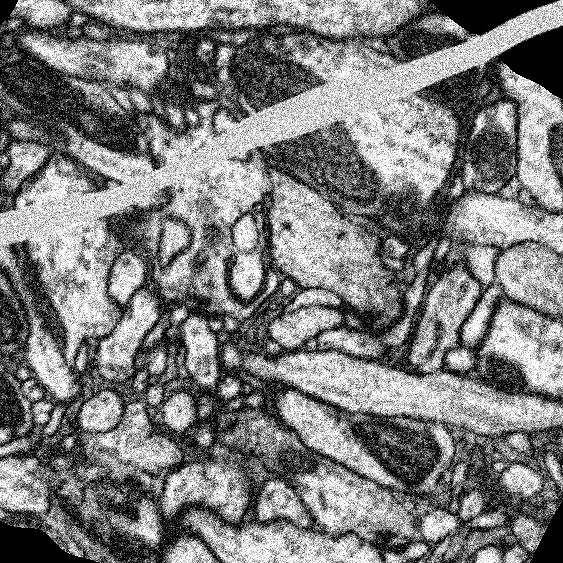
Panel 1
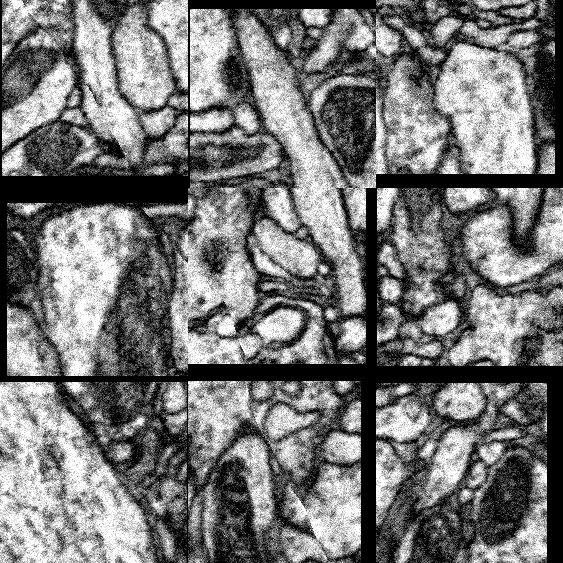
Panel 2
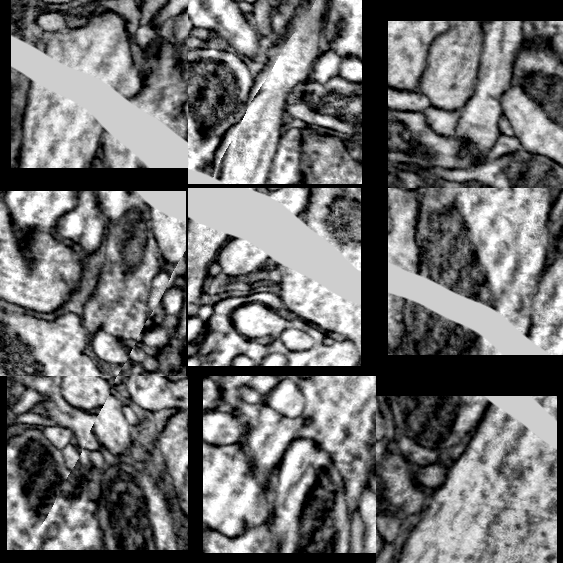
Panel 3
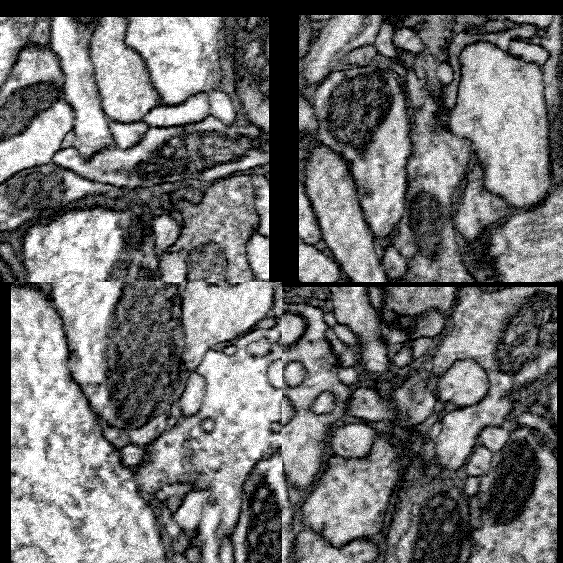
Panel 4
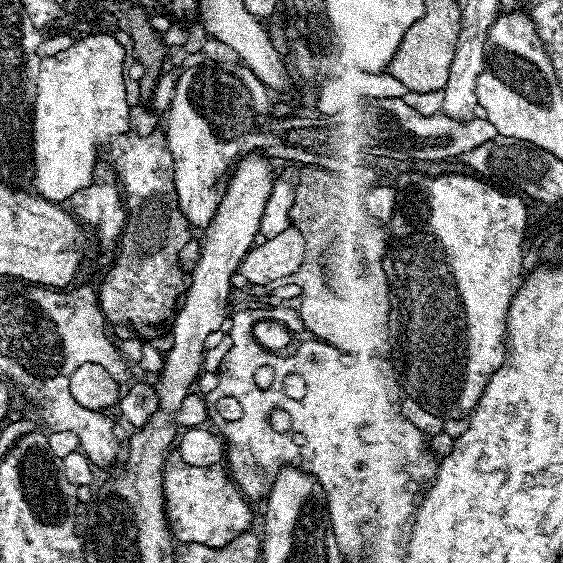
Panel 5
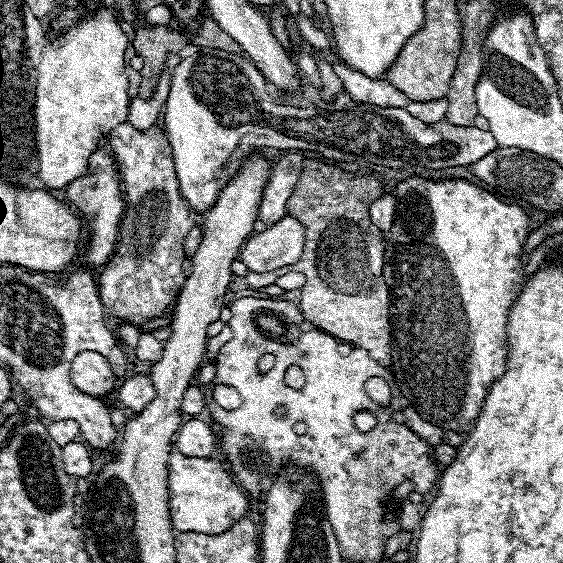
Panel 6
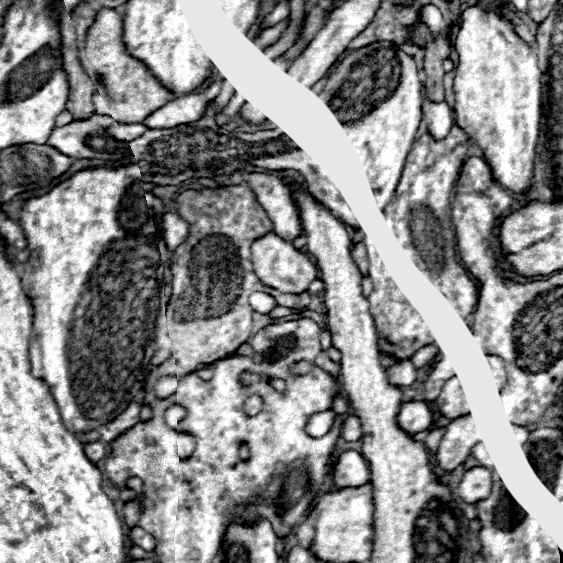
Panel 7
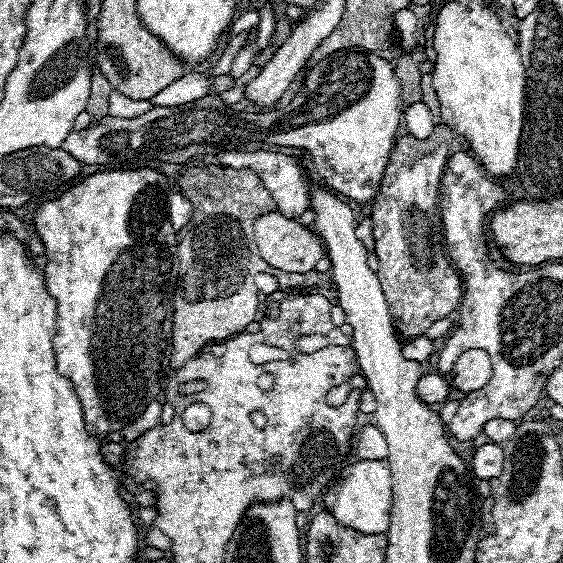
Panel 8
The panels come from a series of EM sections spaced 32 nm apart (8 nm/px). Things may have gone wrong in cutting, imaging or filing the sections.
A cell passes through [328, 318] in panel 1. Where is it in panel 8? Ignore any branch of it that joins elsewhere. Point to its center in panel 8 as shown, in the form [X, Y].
[282, 243]

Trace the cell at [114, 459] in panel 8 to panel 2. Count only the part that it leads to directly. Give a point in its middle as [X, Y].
[120, 453]

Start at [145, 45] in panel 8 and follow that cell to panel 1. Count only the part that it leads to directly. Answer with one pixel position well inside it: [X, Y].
[533, 272]

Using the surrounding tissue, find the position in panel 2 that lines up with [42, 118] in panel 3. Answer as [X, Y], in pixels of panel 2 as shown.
[512, 111]

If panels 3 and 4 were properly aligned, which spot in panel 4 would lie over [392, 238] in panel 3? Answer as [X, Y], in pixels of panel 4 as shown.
[209, 283]

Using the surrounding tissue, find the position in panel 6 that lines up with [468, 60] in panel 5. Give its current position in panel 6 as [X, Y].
[469, 71]

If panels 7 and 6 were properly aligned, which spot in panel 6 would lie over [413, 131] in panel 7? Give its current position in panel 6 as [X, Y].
[169, 129]

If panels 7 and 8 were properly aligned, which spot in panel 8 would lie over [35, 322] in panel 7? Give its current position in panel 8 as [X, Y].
[59, 321]

